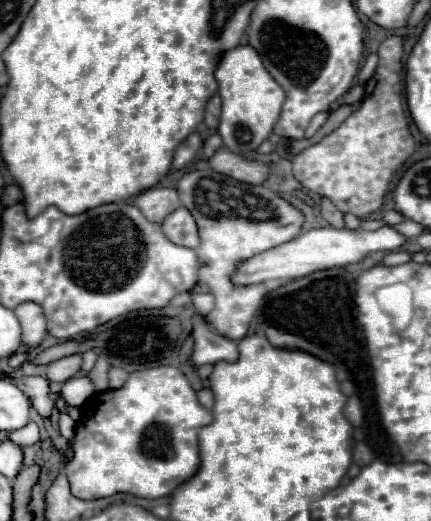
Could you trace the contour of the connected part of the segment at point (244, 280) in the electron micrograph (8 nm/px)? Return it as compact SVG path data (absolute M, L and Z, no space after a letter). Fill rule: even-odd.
M381 226L377 230L347 230L347 228L317 228L307 230L297 236L297 240L291 240L289 244L281 244L269 252L253 256L253 260L247 260L241 264L239 272L233 276L235 284L259 284L259 282L283 282L283 280L295 280L309 276L319 270L329 268L343 268L349 264L357 264L365 260L373 252L395 252L401 250L407 242L407 236L403 236L393 226Z

